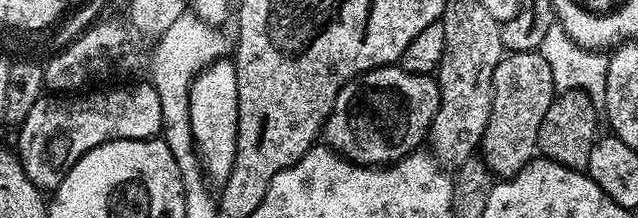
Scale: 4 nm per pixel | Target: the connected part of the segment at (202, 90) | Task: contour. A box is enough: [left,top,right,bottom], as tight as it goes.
[188,58,238,181]

